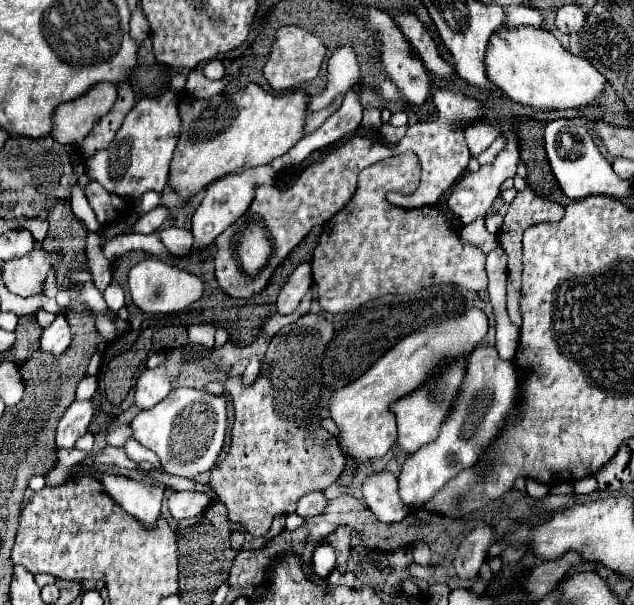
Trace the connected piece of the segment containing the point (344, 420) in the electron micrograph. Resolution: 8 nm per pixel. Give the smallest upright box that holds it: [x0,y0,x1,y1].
[328,309,488,463]

